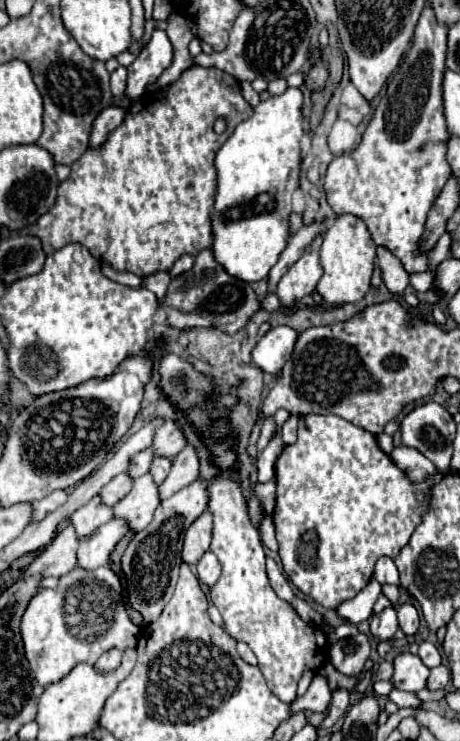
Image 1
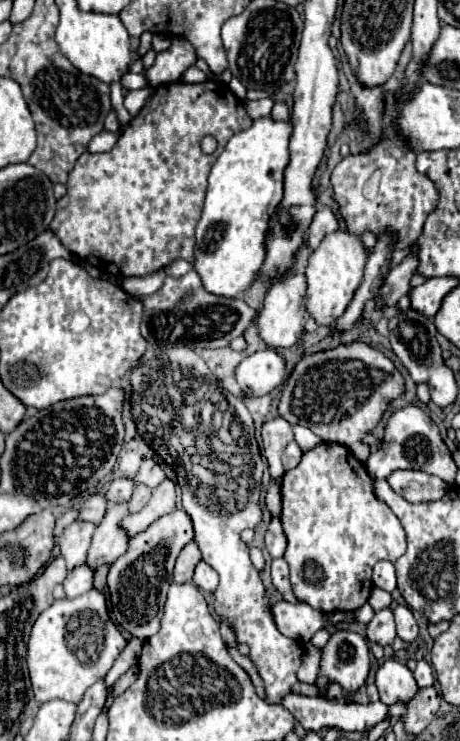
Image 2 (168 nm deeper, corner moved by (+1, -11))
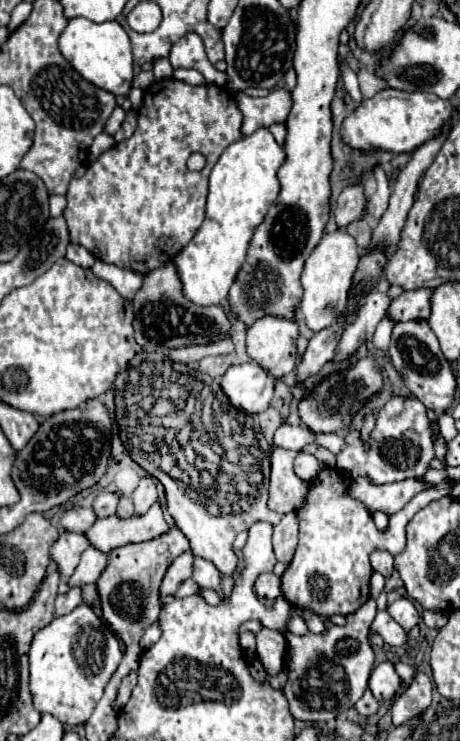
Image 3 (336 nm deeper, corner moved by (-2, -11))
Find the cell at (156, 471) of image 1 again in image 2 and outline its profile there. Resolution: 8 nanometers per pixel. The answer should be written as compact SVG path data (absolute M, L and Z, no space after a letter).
M138 485L138 487L134 489L132 499L130 499L130 511L132 511L132 513L138 513L138 511L150 501L150 495L152 495L152 489Z

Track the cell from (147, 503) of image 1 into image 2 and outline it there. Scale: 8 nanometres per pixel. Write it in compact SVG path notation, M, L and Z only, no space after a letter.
M116 503L108 509L92 537L92 547L86 559L88 565L100 567L104 563L114 563L120 555L126 553L130 535L126 535L126 529L120 525L126 515L130 515L128 503Z

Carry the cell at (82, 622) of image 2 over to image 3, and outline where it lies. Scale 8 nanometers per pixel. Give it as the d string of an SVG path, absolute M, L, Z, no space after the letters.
M79 605L69 615L55 617L33 637L29 651L29 689L33 707L39 713L61 719L65 725L83 725L91 717L111 675L117 671L121 657L123 653L115 633L91 607Z

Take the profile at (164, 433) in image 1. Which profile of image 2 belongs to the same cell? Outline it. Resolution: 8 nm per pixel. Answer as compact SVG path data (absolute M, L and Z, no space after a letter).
M146 457L146 459L142 461L142 467L140 467L138 475L134 477L136 483L144 483L144 485L148 485L150 489L158 487L164 479L166 479L166 475L164 475L162 463L160 463L160 459L156 459L156 457Z

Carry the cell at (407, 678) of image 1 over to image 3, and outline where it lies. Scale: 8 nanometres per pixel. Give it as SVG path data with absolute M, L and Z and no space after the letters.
M385 661L385 663L379 663L373 671L371 671L371 677L369 677L369 689L373 693L373 697L377 701L391 701L397 693L401 685L401 679L399 675L395 673L395 667L393 663Z

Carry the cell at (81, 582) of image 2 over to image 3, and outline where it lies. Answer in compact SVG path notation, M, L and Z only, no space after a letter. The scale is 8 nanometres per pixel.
M73 587L69 593L65 595L59 595L55 599L55 609L53 609L53 615L67 615L69 611L73 611L77 605L81 605L81 589L79 587Z

